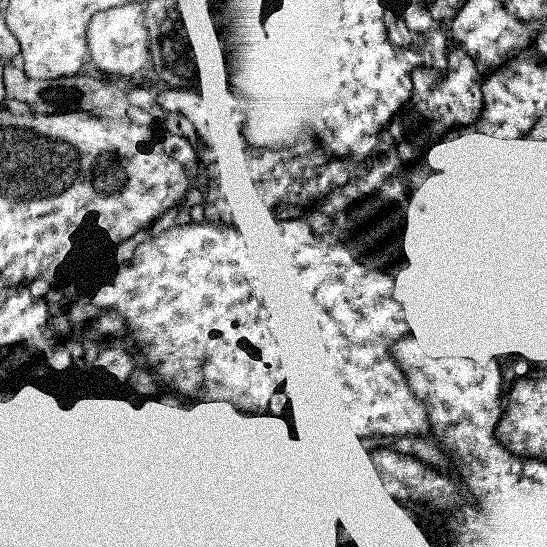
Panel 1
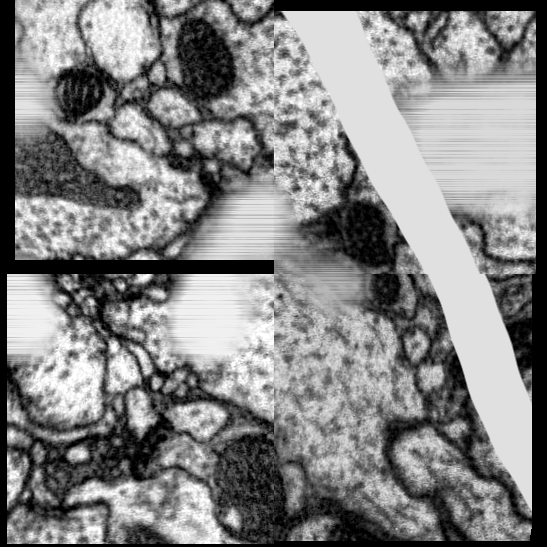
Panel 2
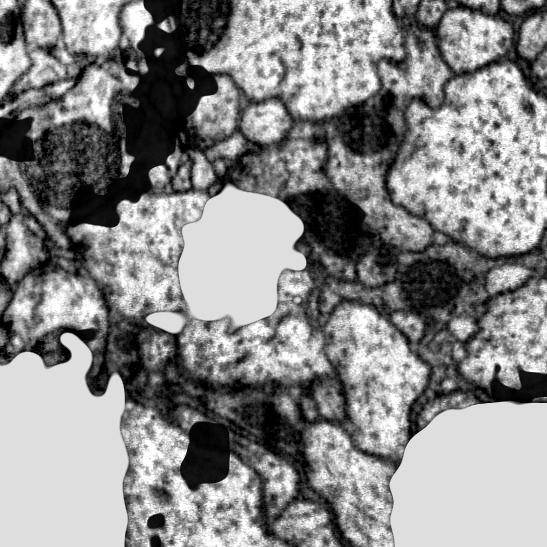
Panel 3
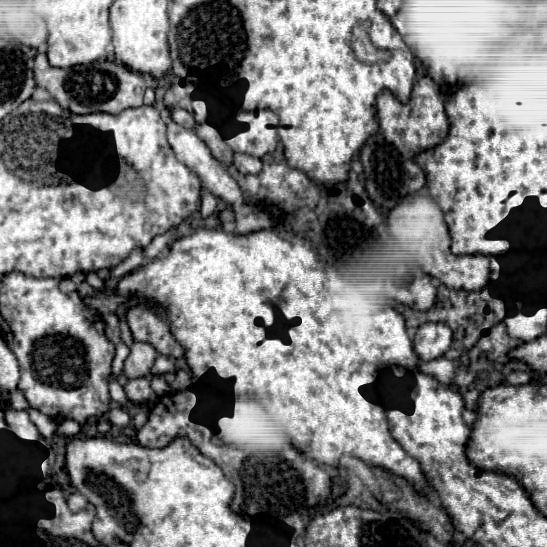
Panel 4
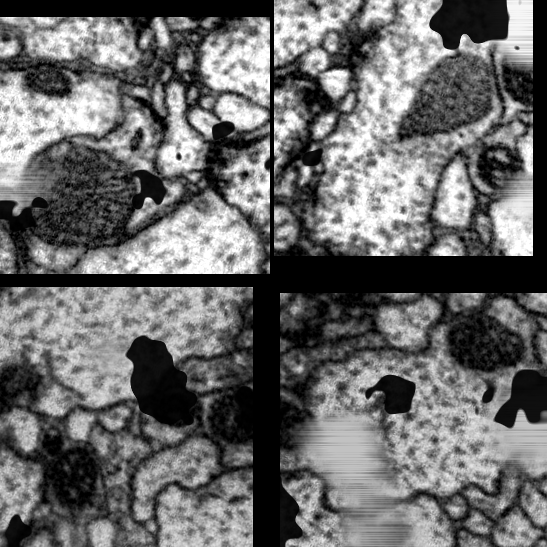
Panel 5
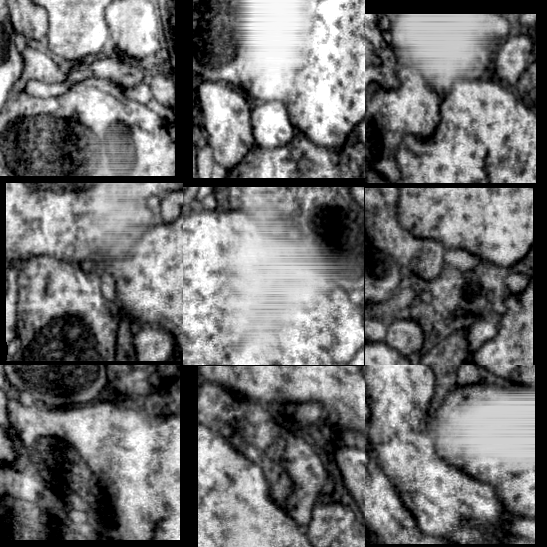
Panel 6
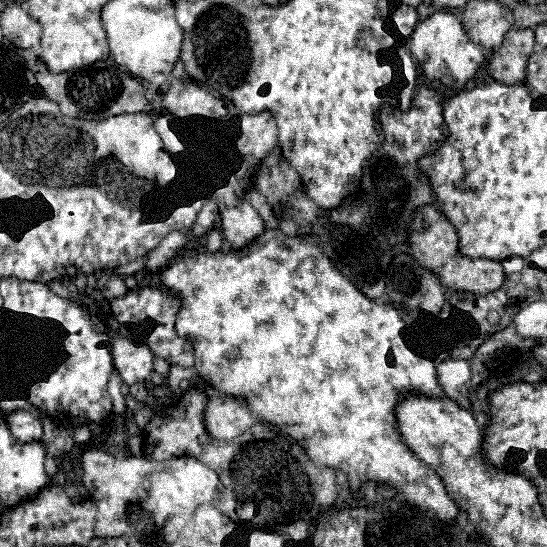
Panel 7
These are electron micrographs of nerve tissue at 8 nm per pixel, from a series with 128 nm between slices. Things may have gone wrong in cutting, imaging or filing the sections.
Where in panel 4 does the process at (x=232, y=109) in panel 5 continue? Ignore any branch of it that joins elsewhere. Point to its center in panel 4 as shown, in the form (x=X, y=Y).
(x=138, y=365)

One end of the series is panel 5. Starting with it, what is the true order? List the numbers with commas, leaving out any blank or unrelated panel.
5, 2, 7, 4, 1, 6, 3

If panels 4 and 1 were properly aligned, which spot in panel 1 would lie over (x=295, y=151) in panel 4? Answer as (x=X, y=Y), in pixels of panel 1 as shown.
(x=322, y=140)

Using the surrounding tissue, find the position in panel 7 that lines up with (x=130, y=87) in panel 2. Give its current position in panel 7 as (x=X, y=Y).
(x=151, y=83)

